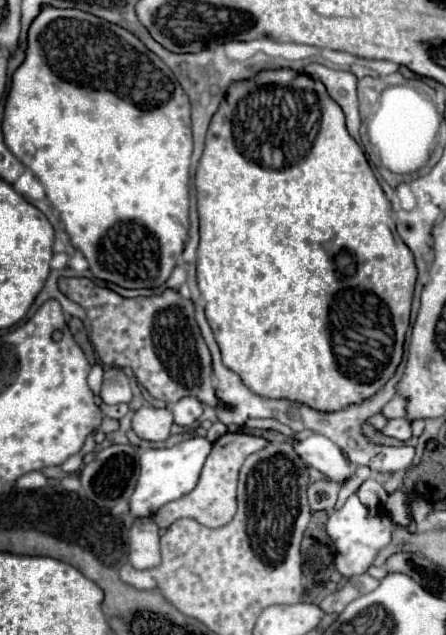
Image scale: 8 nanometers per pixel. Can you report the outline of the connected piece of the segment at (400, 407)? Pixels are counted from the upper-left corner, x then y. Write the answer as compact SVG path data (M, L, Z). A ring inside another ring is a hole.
M401 397L391 399L391 401L383 407L383 415L385 415L385 417L389 417L389 419L405 417L405 399L401 399Z

